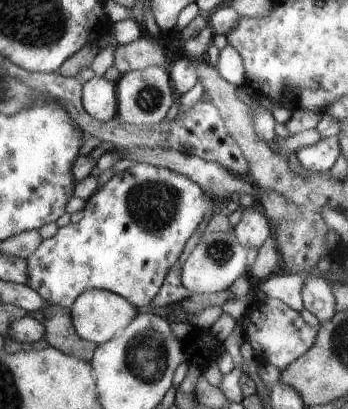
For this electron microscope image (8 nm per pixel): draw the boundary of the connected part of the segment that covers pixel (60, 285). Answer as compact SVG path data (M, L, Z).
M138 163L130 169L123 170L121 172L115 172L114 176L103 187L98 188L86 201L84 207L84 217L78 221L78 223L70 223L63 226L56 231L52 237L43 239L40 246L26 259L28 265L28 281L26 284L31 289L34 289L36 293L44 299L50 305L58 305L62 309L71 309L75 301L87 292L88 289L104 289L110 291L110 293L118 294L119 297L126 298L131 305L136 305L136 308L141 306L150 306L155 302L155 297L159 295L159 291L163 288L168 278L168 273L171 273L172 265L175 265L184 251L184 245L186 241L192 237L192 233L196 231L196 227L202 223L204 219L204 213L206 209L213 207L213 201L210 197L204 195L202 187L192 181L190 177L186 177L182 173L176 173L175 170L163 168L162 166L154 166L146 163Z

